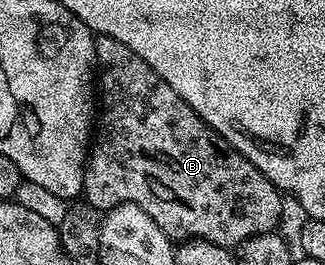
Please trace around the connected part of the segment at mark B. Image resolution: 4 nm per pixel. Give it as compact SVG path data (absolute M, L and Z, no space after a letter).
M99 36L95 39L95 60L97 86L101 91L101 109L97 114L97 125L93 130L93 145L89 150L87 171L83 177L82 197L86 205L94 206L100 212L106 212L121 204L137 204L137 208L144 210L172 240L212 242L228 248L237 248L245 240L258 234L272 233L278 227L275 225L278 224L279 217L283 214L283 201L285 201L280 190L244 154L237 152L237 148L233 148L229 140L225 140L214 128L205 124L205 120L201 120L201 116L197 116L197 112L193 112L193 108L189 108L189 104L185 104L185 100L181 100L181 96L177 96L177 92L173 92L173 88L169 88L169 84L165 84L165 80L161 80L161 76L157 76L157 72L153 72L153 68L149 68L145 60L141 60L141 56L137 56L137 52L133 52L117 40Z

